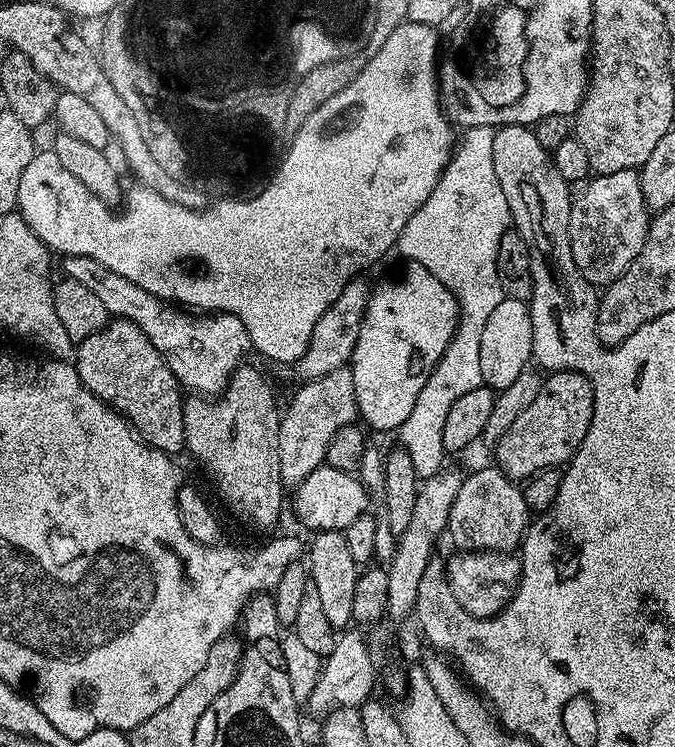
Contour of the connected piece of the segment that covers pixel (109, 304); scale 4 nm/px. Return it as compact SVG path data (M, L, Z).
M64 256L62 262L63 275L87 286L100 299L102 306L106 306L109 317L129 320L140 327L142 334L154 342L156 349L168 361L172 373L189 393L219 397L232 373L245 363L244 355L250 352L250 341L246 326L242 326L236 316L228 312L200 314L195 320L187 316L192 314L161 300L156 293L148 292L130 278L124 278L122 274L102 266L102 262L94 262L94 258Z

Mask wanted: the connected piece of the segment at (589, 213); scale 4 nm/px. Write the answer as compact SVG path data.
M633 168L593 177L584 187L571 206L571 253L582 276L600 288L616 281L641 252L651 224L650 210L644 203L639 173Z

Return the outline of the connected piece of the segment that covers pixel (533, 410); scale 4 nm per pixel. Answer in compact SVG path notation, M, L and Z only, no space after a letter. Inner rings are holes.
M552 372L538 390L538 398L514 418L514 423L508 427L506 434L502 434L500 443L494 448L494 464L509 480L513 482L527 482L540 472L548 468L560 468L567 465L572 455L582 446L582 438L586 438L586 430L594 414L594 390L592 381L580 372Z

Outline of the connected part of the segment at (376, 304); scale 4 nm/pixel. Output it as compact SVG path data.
M415 262L403 266L404 272L371 289L350 361L359 419L380 432L395 433L410 418L422 386L450 346L460 316L452 291L426 266Z

